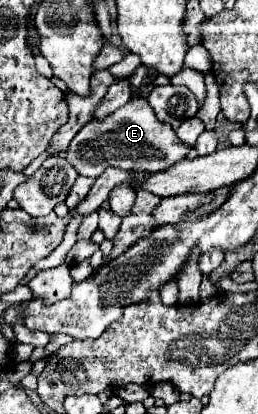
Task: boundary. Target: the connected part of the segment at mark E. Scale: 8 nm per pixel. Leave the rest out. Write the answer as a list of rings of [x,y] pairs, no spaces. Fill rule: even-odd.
[[[131,98],[125,106],[115,110],[103,120],[87,122],[67,148],[67,160],[75,164],[75,170],[81,176],[97,178],[107,166],[135,170],[135,172],[159,172],[171,164],[183,160],[189,148],[183,144],[173,128],[161,122],[151,110],[147,98]]]

